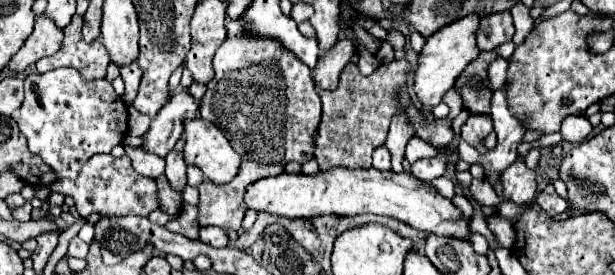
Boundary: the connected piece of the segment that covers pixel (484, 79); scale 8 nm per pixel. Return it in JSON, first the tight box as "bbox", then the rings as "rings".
{"bbox":[454,53,500,115],"rings":[[[480,53],[480,57],[476,59],[476,61],[472,61],[462,73],[460,73],[460,77],[456,79],[456,83],[454,83],[454,89],[458,91],[458,95],[462,97],[462,101],[464,101],[464,107],[468,109],[468,113],[470,115],[490,115],[490,101],[492,101],[492,89],[488,87],[490,85],[490,77],[488,77],[488,67],[490,67],[490,63],[494,61],[494,59],[498,59],[500,55],[498,53]]]}

